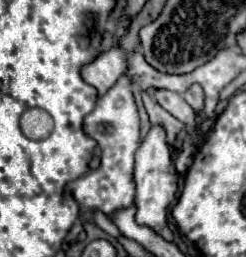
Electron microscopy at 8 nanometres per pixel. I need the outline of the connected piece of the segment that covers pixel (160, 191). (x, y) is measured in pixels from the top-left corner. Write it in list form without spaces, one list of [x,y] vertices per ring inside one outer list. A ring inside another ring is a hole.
[[[151,127],[147,137],[141,141],[141,147],[135,153],[135,219],[139,225],[149,227],[151,231],[155,231],[157,235],[161,233],[161,229],[167,223],[167,207],[175,201],[175,193],[177,193],[177,171],[175,165],[171,161],[171,151],[169,145],[165,141],[165,131],[161,127]]]

